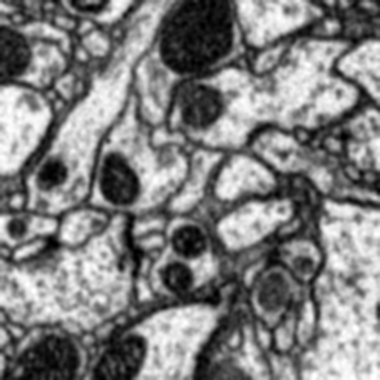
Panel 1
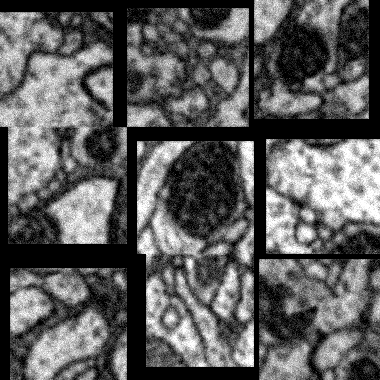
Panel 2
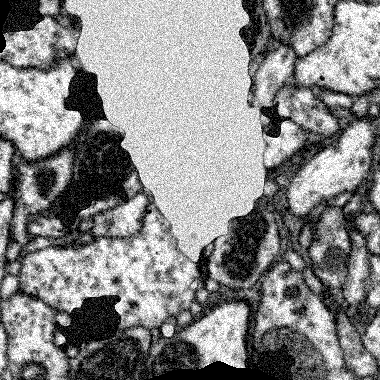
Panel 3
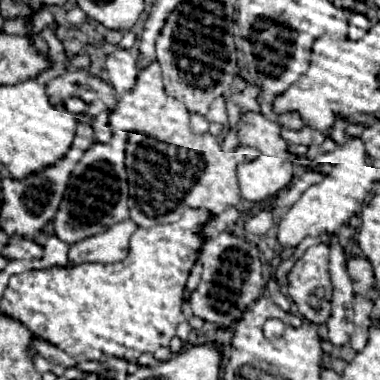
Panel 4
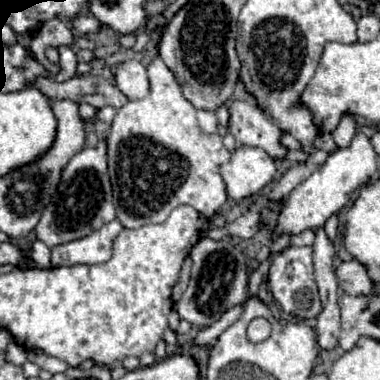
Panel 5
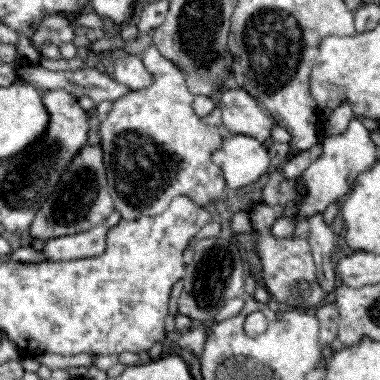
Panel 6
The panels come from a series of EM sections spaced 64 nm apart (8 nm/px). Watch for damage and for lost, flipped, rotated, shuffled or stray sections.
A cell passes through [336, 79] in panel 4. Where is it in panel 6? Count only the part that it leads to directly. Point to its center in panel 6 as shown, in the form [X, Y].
[358, 70]

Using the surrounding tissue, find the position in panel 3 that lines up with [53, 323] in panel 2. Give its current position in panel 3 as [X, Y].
[311, 158]

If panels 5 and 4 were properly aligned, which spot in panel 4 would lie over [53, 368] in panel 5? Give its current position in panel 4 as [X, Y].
[67, 366]

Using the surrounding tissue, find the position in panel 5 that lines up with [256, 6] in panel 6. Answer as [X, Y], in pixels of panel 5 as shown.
[260, 14]

